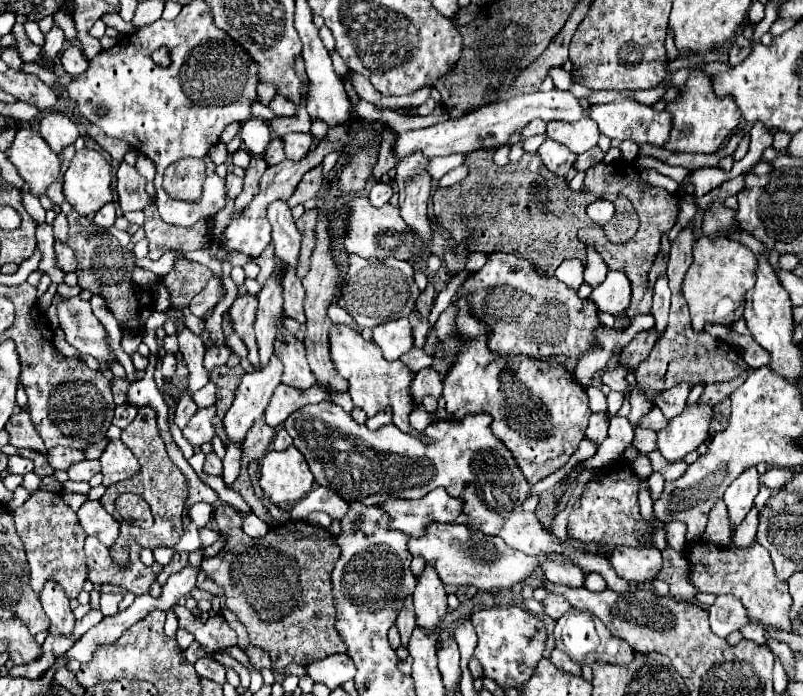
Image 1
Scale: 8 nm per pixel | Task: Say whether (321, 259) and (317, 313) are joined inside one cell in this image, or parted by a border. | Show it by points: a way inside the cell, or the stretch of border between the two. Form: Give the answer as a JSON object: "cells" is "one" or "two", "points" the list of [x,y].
{"cells":"one","points":[[326,278]]}

